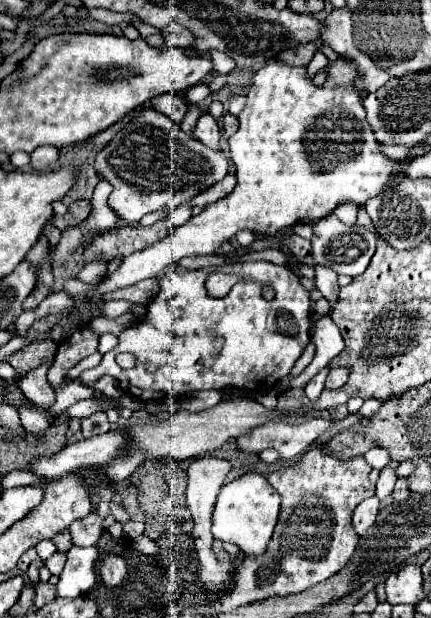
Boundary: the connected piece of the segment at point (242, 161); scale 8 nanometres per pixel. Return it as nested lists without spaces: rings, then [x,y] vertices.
[[[346,57],[326,65],[326,81],[314,85],[314,77],[308,77],[308,65],[292,67],[282,61],[272,61],[256,71],[254,83],[248,91],[248,103],[238,115],[240,127],[230,137],[230,159],[236,165],[238,185],[236,189],[202,209],[188,223],[174,229],[166,239],[124,257],[122,265],[108,277],[102,277],[98,283],[82,283],[78,277],[68,277],[64,281],[64,293],[76,301],[90,301],[94,297],[132,287],[144,279],[162,277],[164,269],[182,257],[188,255],[214,255],[216,249],[230,241],[240,229],[250,229],[262,235],[274,235],[282,227],[292,227],[296,223],[312,223],[328,217],[340,203],[352,201],[364,205],[370,197],[382,193],[382,189],[400,173],[402,161],[386,157],[380,149],[380,143],[374,139],[374,133],[366,121],[366,109],[362,105],[362,93],[356,89],[354,81],[358,77],[358,65]]]

